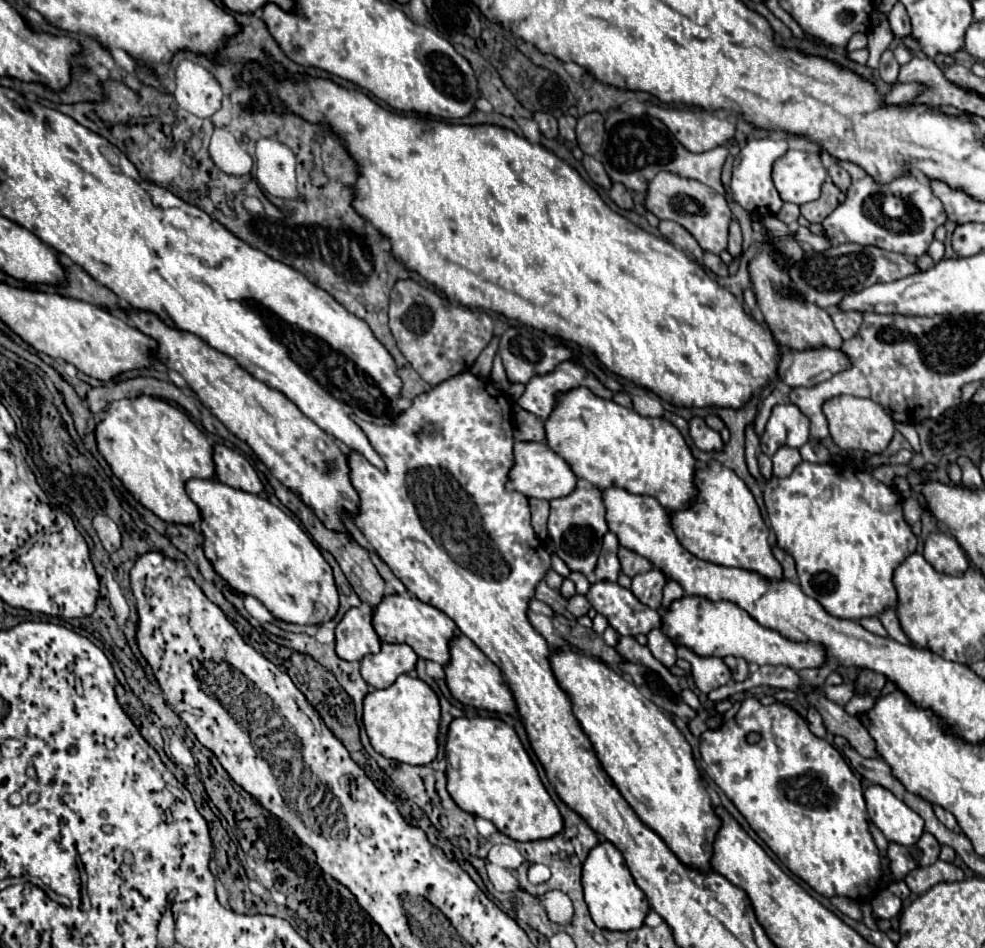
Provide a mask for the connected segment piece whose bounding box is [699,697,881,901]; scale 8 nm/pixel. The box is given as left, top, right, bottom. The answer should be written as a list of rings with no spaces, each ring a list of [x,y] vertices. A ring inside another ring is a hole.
[[[751,697],[741,703],[741,709],[721,729],[705,731],[699,737],[699,751],[707,763],[707,775],[733,801],[751,829],[769,845],[779,861],[817,893],[825,897],[845,895],[853,901],[875,897],[875,887],[881,877],[881,857],[867,831],[867,811],[859,777],[851,771],[843,755],[825,739],[811,733],[807,723],[783,703],[761,705]],[[757,731],[761,741],[749,745],[745,735]]]

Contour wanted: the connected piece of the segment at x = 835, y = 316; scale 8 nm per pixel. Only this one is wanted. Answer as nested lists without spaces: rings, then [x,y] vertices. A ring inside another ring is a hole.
[[[829,307],[827,313],[831,315],[831,319],[833,319],[833,323],[835,323],[835,327],[843,339],[851,339],[859,331],[861,321],[863,321],[861,313],[855,313],[855,311],[847,313],[847,311],[841,311],[837,307]]]

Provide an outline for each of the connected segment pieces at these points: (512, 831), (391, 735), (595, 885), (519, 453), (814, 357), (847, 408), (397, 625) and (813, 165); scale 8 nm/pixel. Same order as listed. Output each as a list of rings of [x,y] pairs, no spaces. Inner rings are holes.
[[[457,717],[449,723],[447,741],[445,741],[445,775],[447,775],[447,791],[451,799],[467,813],[483,817],[491,821],[501,833],[515,841],[537,841],[549,839],[563,829],[563,819],[559,815],[557,805],[549,797],[543,787],[533,761],[523,749],[515,729],[501,719],[493,717]]]
[[[399,675],[387,689],[371,691],[363,703],[363,725],[377,753],[407,763],[429,765],[437,757],[439,733],[439,699],[427,683],[411,675]]]
[[[601,841],[601,843],[597,843],[597,847],[593,847],[589,851],[589,855],[583,863],[581,885],[583,885],[585,903],[589,907],[591,919],[595,921],[597,927],[609,929],[609,931],[631,931],[631,929],[637,929],[643,925],[643,919],[649,913],[647,897],[635,885],[621,851],[613,843]]]
[[[515,441],[513,445],[513,467],[509,471],[509,487],[523,493],[525,497],[537,497],[537,499],[557,499],[565,497],[575,489],[577,477],[571,471],[571,467],[553,453],[545,443],[537,441]]]
[[[829,347],[815,351],[795,351],[793,365],[781,379],[789,387],[813,387],[847,367],[849,359],[841,351],[833,351]]]
[[[839,395],[839,397],[827,399],[823,403],[823,413],[829,421],[829,431],[831,431],[833,441],[841,449],[847,449],[847,451],[881,453],[889,445],[889,441],[895,433],[895,423],[893,423],[891,415],[871,399],[857,399],[851,395]]]
[[[385,595],[373,609],[373,629],[385,643],[407,643],[419,657],[445,665],[449,661],[449,639],[455,633],[455,623],[437,607],[419,601],[411,595]]]
[[[791,136],[788,138],[791,139],[790,147],[781,159],[777,159],[773,163],[771,177],[773,177],[775,189],[779,191],[783,201],[803,205],[803,203],[815,201],[819,197],[821,185],[823,185],[823,181],[827,177],[827,171],[825,171],[823,163],[821,163],[821,149],[816,143],[803,137]]]

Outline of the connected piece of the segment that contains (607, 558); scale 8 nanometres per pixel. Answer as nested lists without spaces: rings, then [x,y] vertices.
[[[609,531],[609,533],[603,537],[603,551],[601,551],[599,563],[597,563],[597,567],[595,567],[595,577],[597,577],[597,581],[601,581],[601,579],[617,581],[617,575],[619,575],[617,549],[619,549],[617,537]]]

